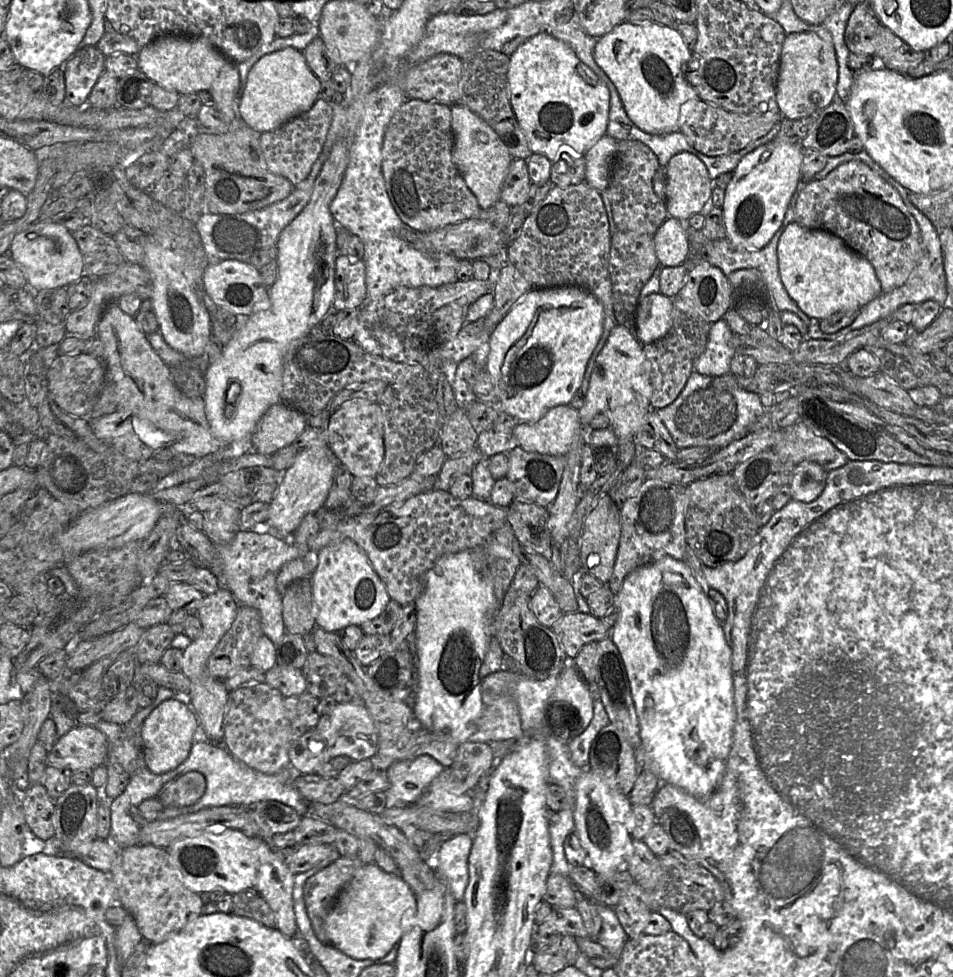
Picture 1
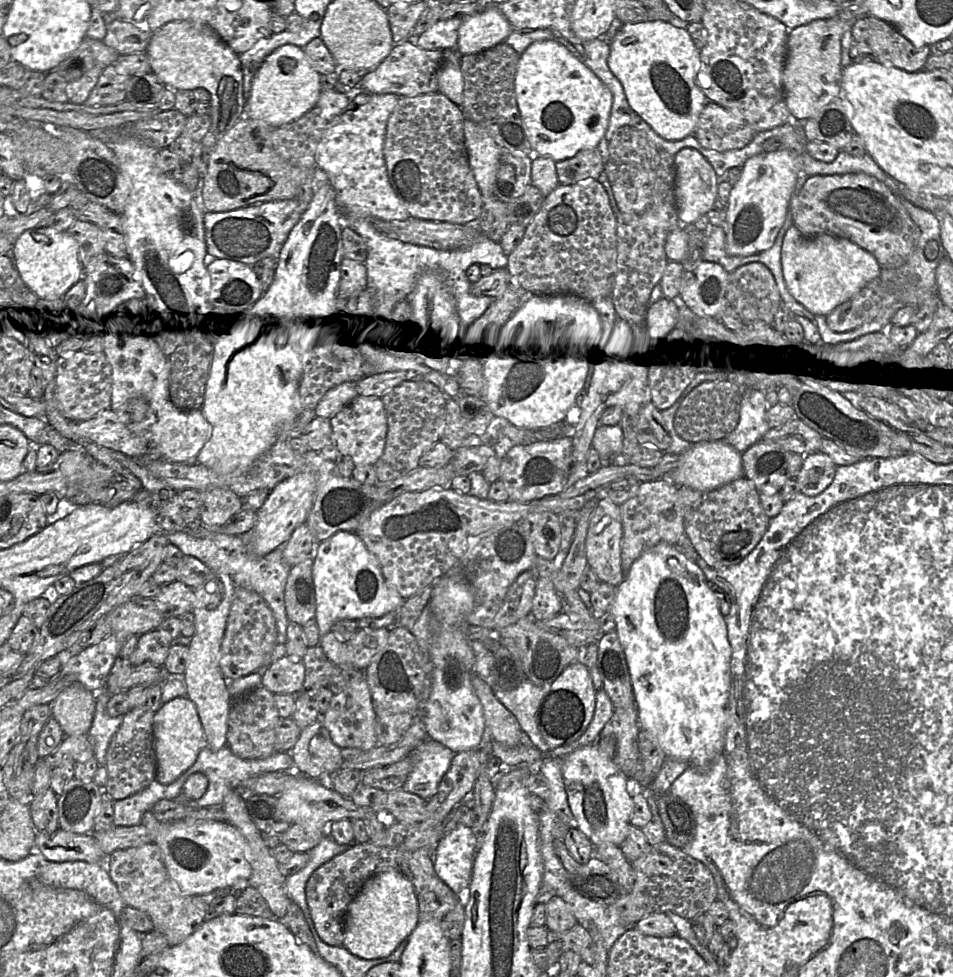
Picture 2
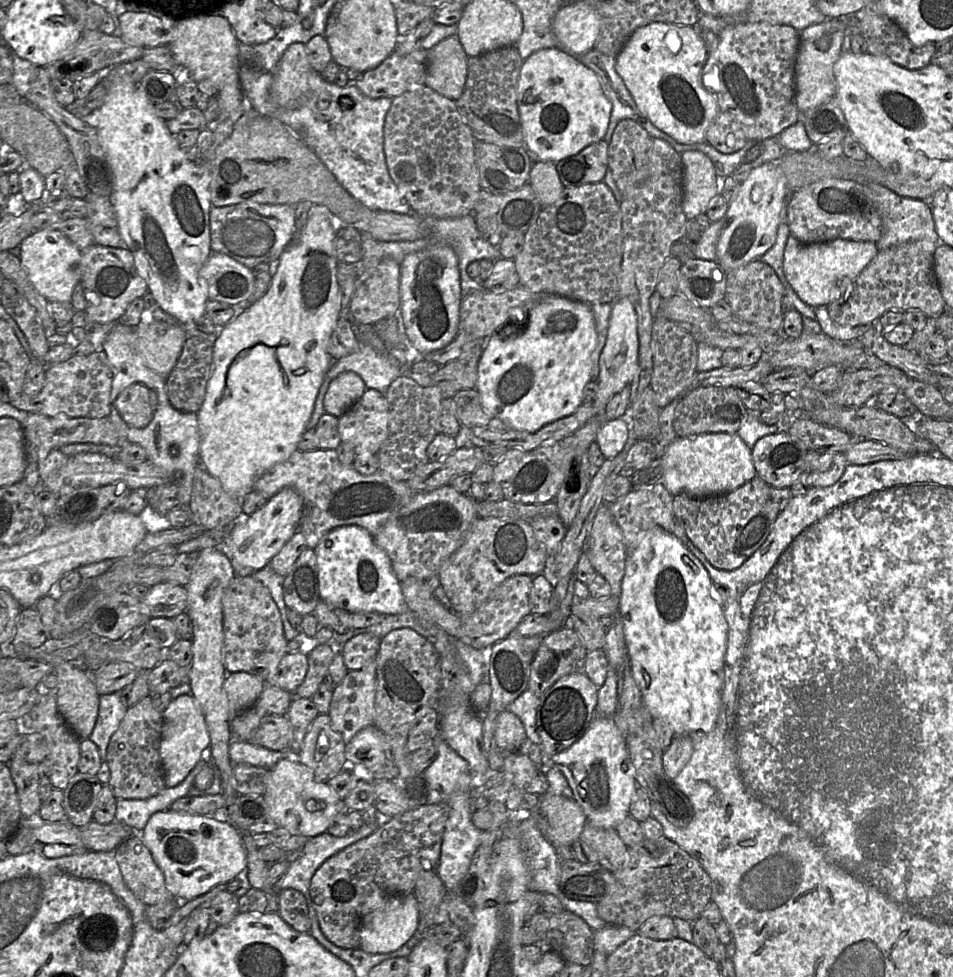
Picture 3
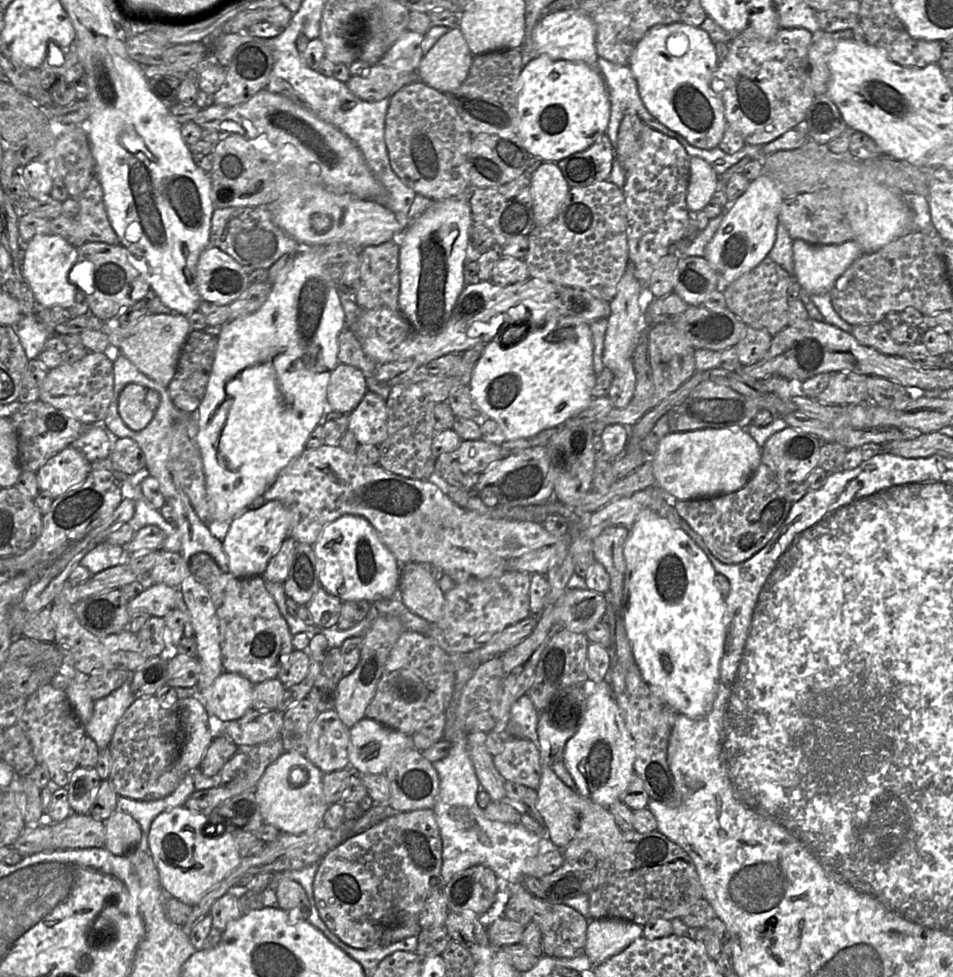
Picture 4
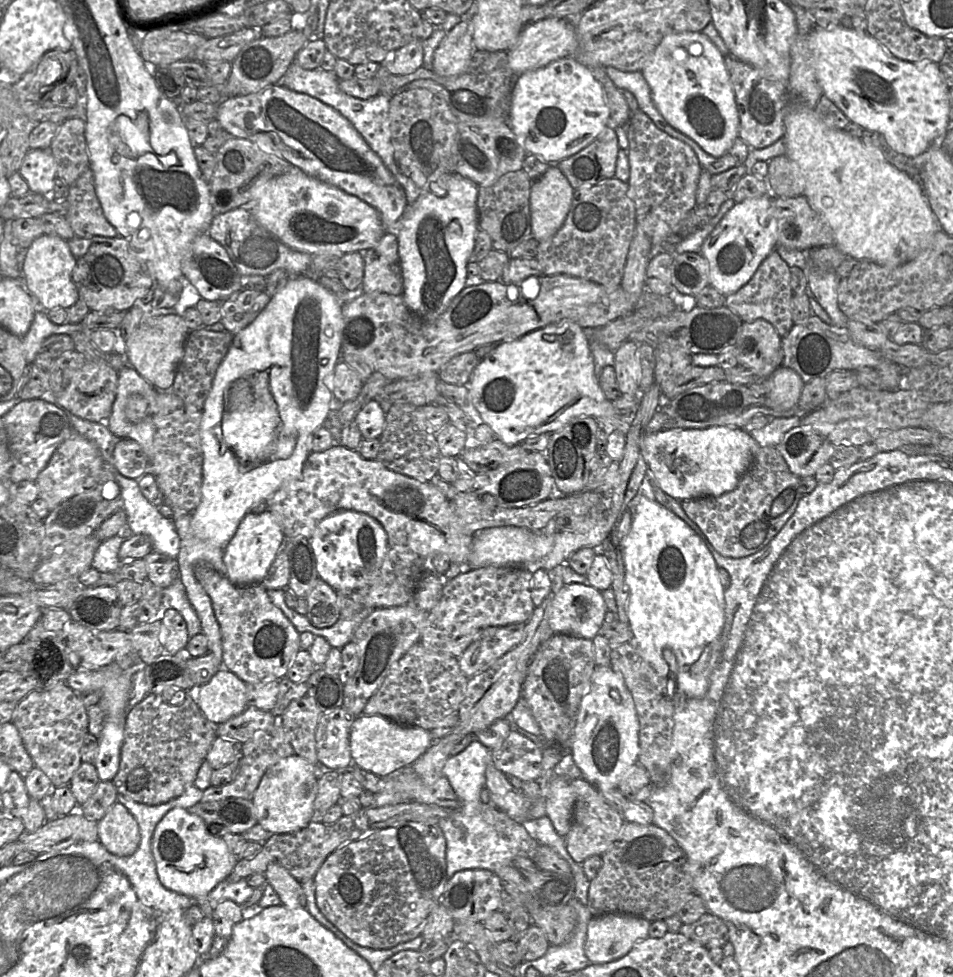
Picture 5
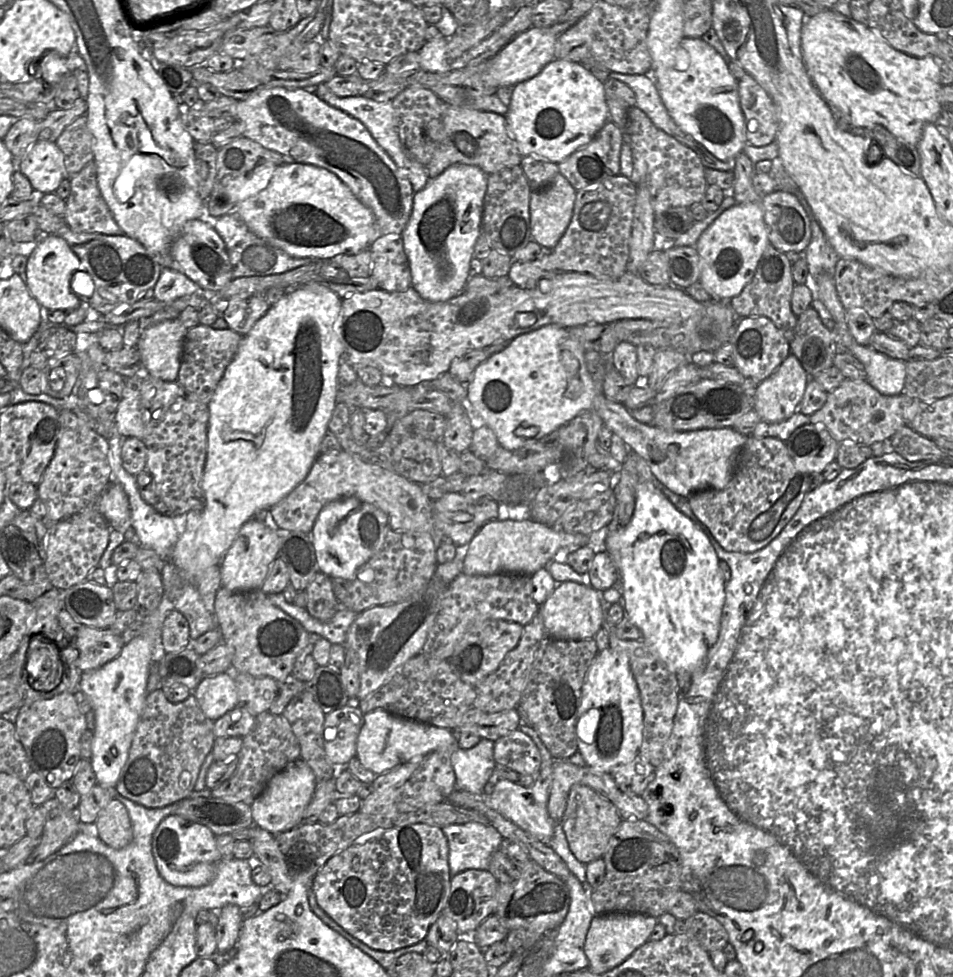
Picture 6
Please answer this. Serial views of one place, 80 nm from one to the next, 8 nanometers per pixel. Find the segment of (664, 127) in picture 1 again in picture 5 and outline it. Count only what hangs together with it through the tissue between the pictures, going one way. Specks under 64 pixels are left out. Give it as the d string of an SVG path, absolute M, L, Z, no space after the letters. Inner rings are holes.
M702 32L666 35L640 71L666 121L714 157L728 153L739 136L739 114L724 57Z

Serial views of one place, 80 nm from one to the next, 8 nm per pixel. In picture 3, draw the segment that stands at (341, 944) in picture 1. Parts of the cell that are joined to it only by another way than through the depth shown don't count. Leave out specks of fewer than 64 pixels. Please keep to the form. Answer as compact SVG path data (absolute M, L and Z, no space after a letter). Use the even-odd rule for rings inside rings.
M376 889L362 906L359 948L371 954L393 952L415 934L418 924L419 904L413 893L386 895L380 889Z

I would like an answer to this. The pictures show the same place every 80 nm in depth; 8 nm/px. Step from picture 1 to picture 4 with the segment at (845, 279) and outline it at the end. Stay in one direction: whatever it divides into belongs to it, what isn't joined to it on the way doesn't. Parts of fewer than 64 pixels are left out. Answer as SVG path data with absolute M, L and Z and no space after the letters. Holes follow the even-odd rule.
M801 239L793 240L794 275L802 289L809 295L829 293L837 278L861 256L864 251L854 240L841 244L810 244Z

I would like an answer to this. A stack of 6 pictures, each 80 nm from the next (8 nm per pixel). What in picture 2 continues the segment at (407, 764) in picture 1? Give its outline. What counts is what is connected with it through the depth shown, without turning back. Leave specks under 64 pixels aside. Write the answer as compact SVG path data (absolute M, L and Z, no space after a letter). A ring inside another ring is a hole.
M436 740L424 741L407 756L412 762L412 770L402 789L424 800L431 798L437 793L455 754Z

